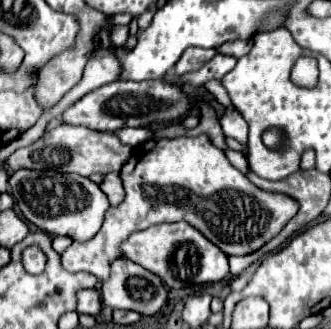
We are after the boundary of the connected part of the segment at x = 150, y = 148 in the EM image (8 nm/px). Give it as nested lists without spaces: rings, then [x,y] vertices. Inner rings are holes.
[[[205,134],[159,142],[147,140],[133,148],[131,160],[127,160],[119,174],[127,192],[125,200],[107,210],[105,222],[95,238],[89,242],[73,242],[61,254],[61,262],[67,272],[91,272],[105,282],[109,278],[111,264],[123,258],[121,244],[135,230],[177,220],[189,222],[229,256],[251,254],[277,236],[299,210],[299,202],[295,198],[265,192],[251,184]]]

